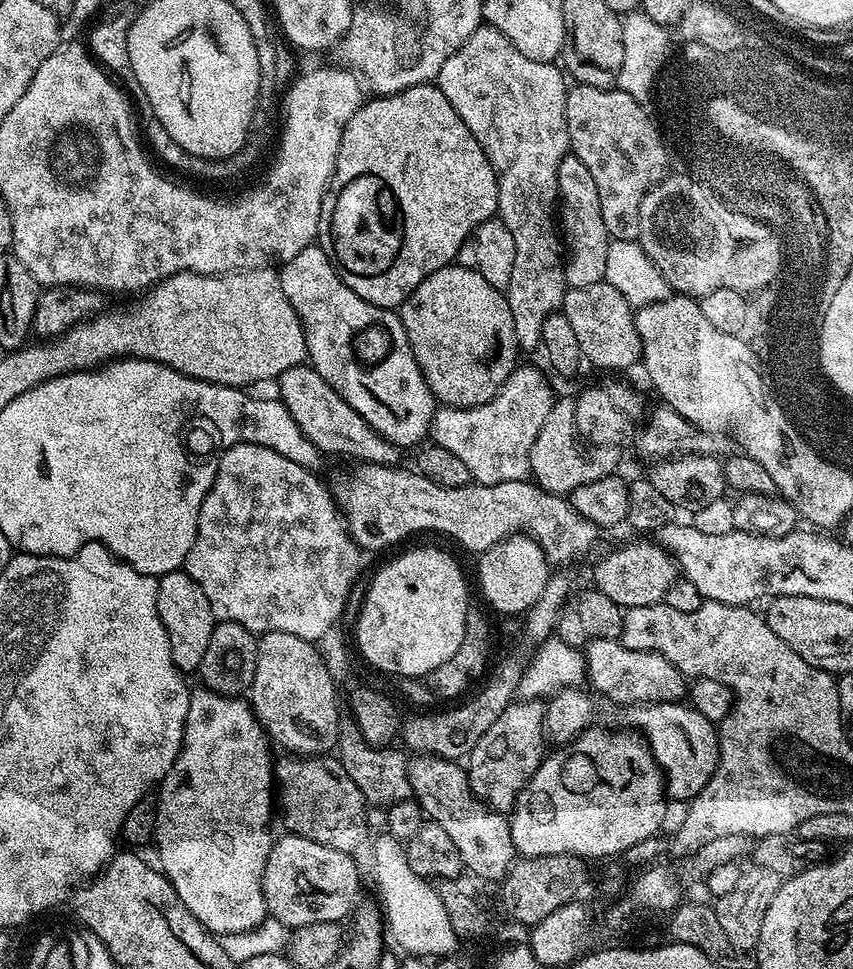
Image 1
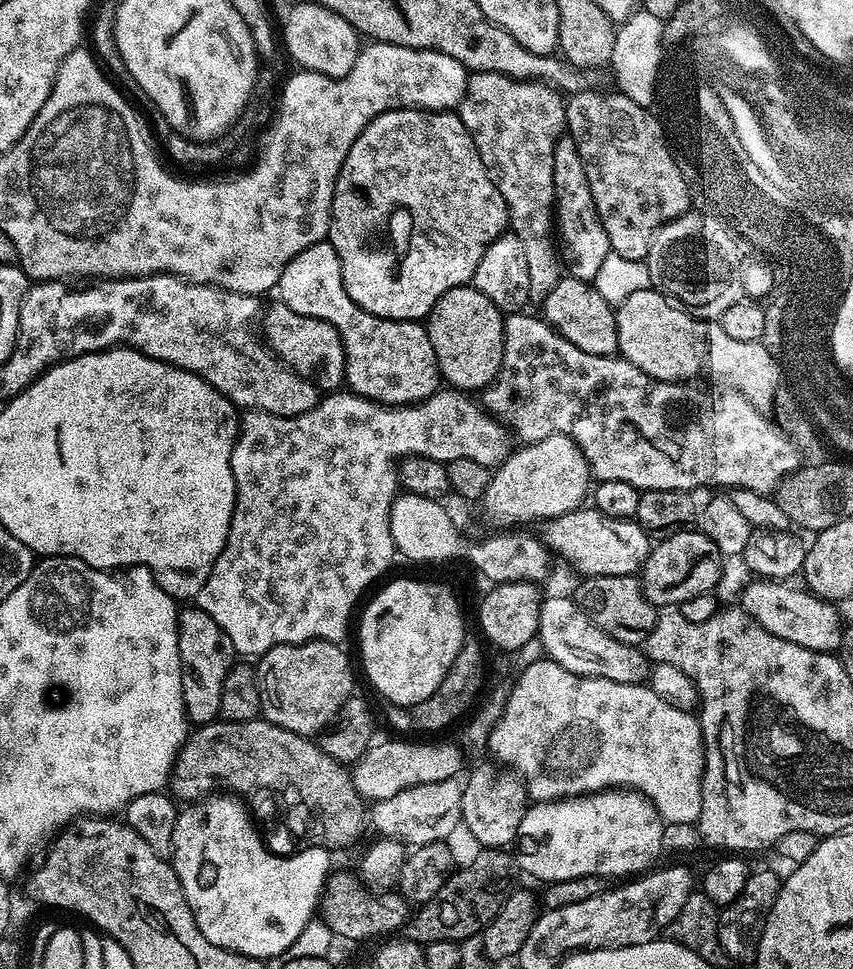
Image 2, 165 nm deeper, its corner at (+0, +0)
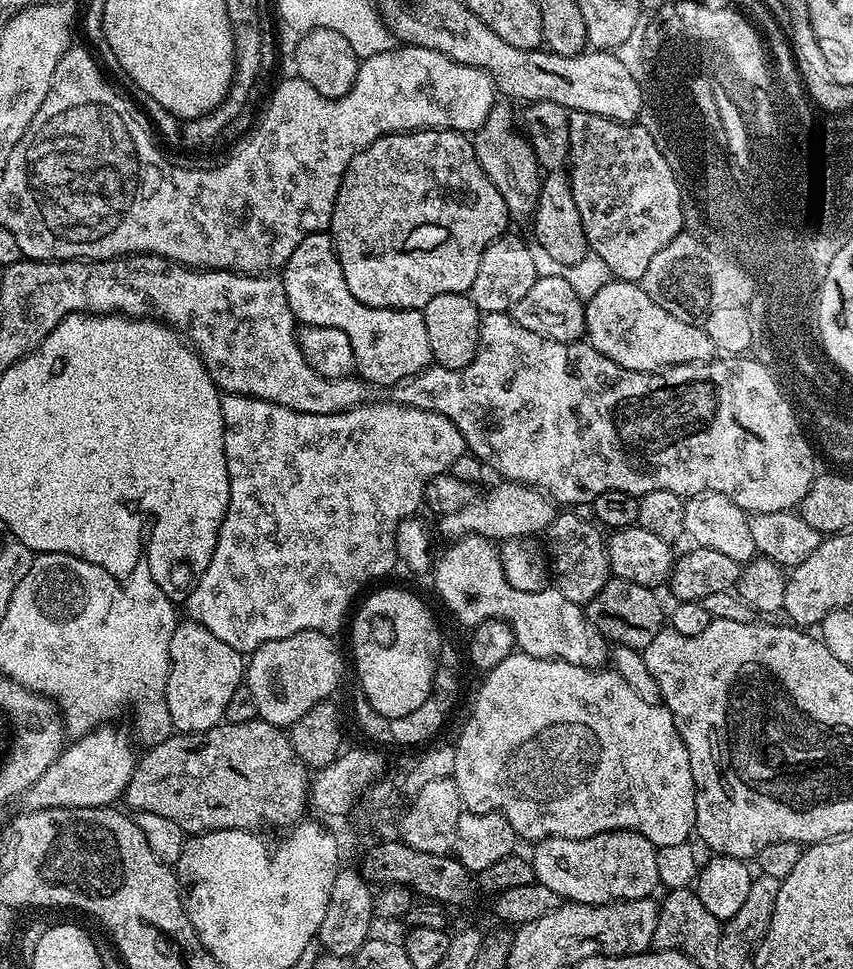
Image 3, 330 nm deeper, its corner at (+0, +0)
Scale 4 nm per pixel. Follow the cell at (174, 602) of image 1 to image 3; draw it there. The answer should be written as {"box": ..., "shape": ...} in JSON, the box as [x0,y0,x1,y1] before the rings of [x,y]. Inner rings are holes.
{"box":[164,619,246,733],"shape":[[[181,619],[174,630],[174,638],[170,638],[170,666],[164,691],[173,729],[177,733],[205,732],[215,724],[221,723],[231,695],[234,694],[234,690],[242,687],[245,676],[246,660],[241,652],[234,650],[234,646],[226,646],[226,642],[218,638],[218,634],[210,634],[210,630],[206,630],[206,626],[202,626],[197,620]]]}

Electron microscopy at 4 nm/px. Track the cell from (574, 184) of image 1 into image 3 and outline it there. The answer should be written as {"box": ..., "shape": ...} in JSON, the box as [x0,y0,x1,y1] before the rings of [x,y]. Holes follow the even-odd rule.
{"box":[526,100,589,266],"shape":[[[537,100],[529,103],[528,129],[526,135],[532,142],[532,149],[536,155],[536,161],[547,175],[543,177],[540,185],[540,194],[536,197],[536,241],[535,243],[554,262],[562,262],[565,266],[571,266],[582,262],[589,255],[586,230],[582,224],[582,218],[578,212],[578,206],[574,202],[572,193],[572,181],[569,173],[565,171],[568,164],[568,151],[570,150],[570,126],[568,125],[569,109],[554,102],[542,102]]]}

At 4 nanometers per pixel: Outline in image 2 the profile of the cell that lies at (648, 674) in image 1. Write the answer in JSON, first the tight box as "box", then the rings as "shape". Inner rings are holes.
{"box":[538,596,650,684],"shape":[[[552,596],[549,600],[547,597],[541,603],[538,637],[547,659],[553,660],[554,663],[566,670],[570,670],[575,676],[593,676],[594,678],[602,678],[610,682],[622,682],[623,684],[642,684],[649,679],[650,661],[643,651],[637,645],[623,644],[614,638],[610,638],[610,634],[598,630],[598,626],[594,626],[576,605],[575,599],[568,597],[567,600],[564,596]]]}

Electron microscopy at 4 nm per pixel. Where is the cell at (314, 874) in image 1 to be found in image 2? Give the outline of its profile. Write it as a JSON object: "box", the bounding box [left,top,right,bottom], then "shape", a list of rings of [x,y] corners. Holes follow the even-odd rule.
{"box":[322,871,410,940],"shape":[[[333,871],[327,877],[326,887],[322,892],[322,910],[324,906],[322,919],[329,930],[337,937],[345,936],[348,940],[362,940],[366,936],[383,937],[402,929],[410,917],[408,901],[399,894],[388,894],[381,898],[377,893],[369,890],[364,883],[358,883],[353,873],[352,876],[348,872]]]}

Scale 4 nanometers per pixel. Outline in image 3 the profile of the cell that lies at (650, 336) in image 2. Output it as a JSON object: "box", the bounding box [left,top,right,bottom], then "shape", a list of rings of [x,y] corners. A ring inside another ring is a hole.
{"box":[584,279,701,372],"shape":[[[609,279],[608,284],[587,301],[584,327],[587,343],[626,370],[659,372],[676,364],[700,363],[696,356],[700,356],[701,325],[674,318],[647,296],[639,283],[630,280]]]}

